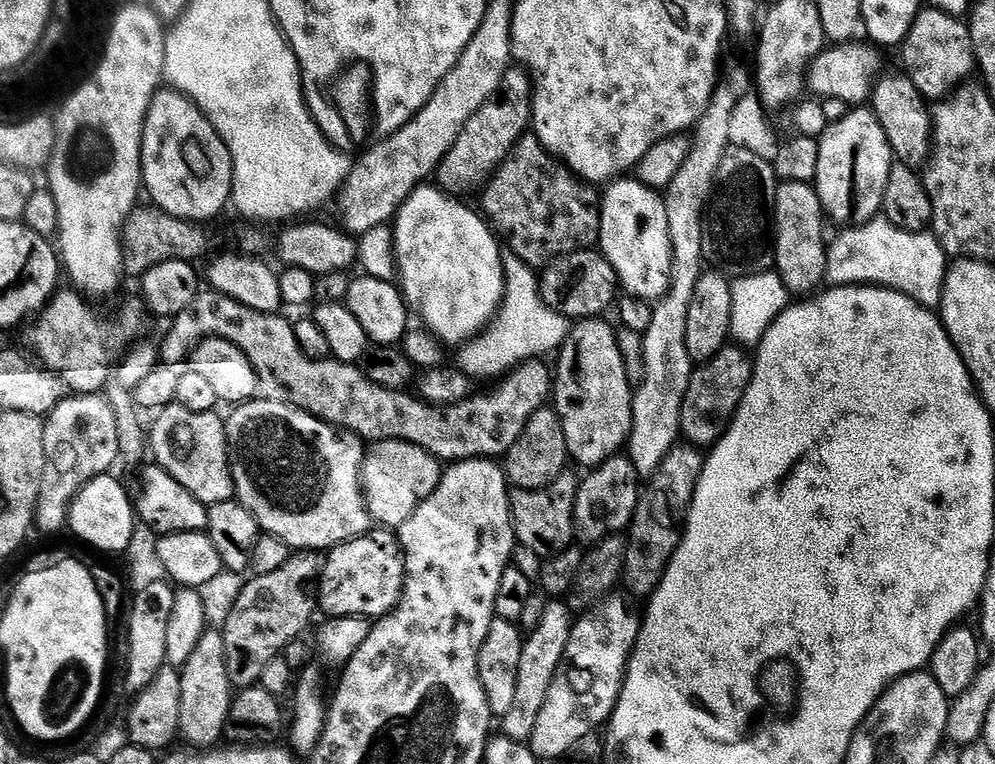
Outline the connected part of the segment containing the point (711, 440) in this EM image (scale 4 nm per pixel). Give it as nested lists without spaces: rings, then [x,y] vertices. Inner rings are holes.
[[[726,346],[713,360],[701,363],[693,371],[686,398],[682,402],[680,431],[683,439],[701,450],[711,449],[723,438],[752,381],[753,357],[749,353],[747,356],[743,347],[732,347]]]

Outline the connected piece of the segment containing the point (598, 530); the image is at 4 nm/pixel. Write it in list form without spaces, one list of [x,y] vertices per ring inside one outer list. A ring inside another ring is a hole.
[[[624,454],[613,456],[612,459],[601,464],[599,468],[589,471],[585,476],[588,477],[585,480],[583,477],[576,489],[576,501],[574,502],[575,539],[588,544],[587,546],[596,546],[620,534],[620,531],[623,533],[637,519],[638,513],[636,513],[636,507],[640,504],[640,484],[642,484],[642,477],[636,472],[636,467],[632,464],[632,461]]]

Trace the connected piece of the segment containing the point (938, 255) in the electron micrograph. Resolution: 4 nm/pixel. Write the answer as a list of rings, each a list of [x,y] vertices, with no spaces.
[[[877,218],[868,224],[848,226],[836,241],[828,244],[827,283],[832,286],[875,286],[891,288],[903,296],[917,300],[924,308],[932,310],[937,307],[944,293],[944,280],[948,276],[950,257],[945,254],[943,246],[936,241],[931,231],[907,232],[894,226],[889,220]]]

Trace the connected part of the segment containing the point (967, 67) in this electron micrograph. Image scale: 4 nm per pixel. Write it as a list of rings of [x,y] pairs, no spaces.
[[[928,6],[916,16],[914,26],[902,45],[904,51],[904,68],[909,80],[916,84],[916,89],[929,101],[936,102],[947,97],[968,75],[973,75],[976,68],[976,55],[972,53],[972,38],[968,33],[967,23],[961,17],[951,16],[942,10]]]

